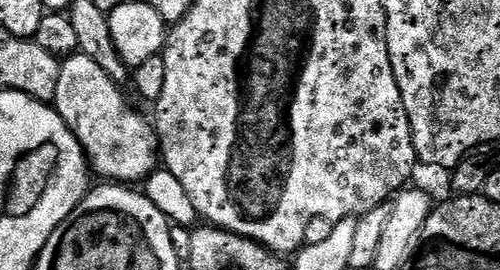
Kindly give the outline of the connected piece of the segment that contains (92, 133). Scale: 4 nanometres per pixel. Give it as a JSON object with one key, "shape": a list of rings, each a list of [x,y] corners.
{"shape":[[[77,53],[61,62],[54,106],[80,142],[91,170],[104,178],[101,180],[132,185],[135,179],[147,180],[157,170],[158,140],[153,124],[147,123],[120,91],[121,84],[114,82],[98,61]]]}

